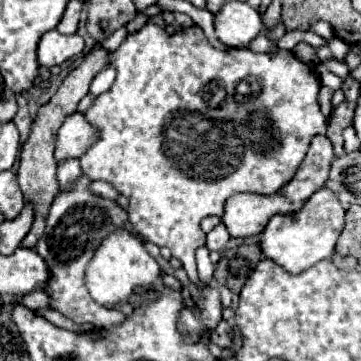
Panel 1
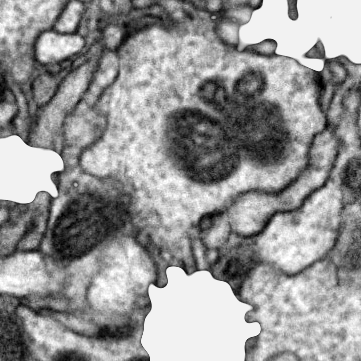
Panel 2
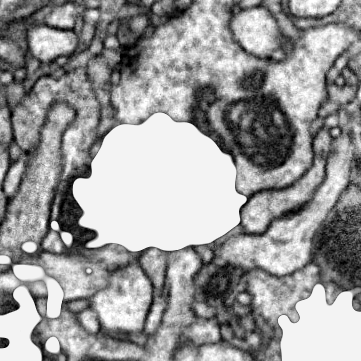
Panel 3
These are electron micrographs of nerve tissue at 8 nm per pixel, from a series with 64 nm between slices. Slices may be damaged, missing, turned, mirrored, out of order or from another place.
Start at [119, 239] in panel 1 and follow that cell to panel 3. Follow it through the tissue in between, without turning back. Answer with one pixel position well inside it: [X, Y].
[123, 305]

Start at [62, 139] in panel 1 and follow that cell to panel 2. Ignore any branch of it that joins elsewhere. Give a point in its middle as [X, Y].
[82, 126]

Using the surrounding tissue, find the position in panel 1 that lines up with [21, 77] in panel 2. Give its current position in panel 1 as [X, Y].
[21, 77]

